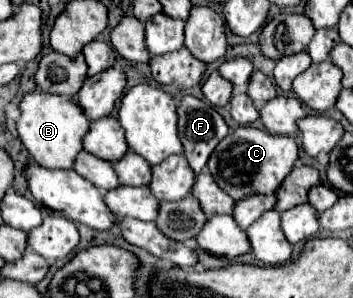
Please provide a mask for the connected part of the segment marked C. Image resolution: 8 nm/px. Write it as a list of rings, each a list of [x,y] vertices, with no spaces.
[[[239,126],[217,144],[213,154],[209,156],[207,168],[221,190],[225,190],[233,200],[239,200],[247,194],[275,192],[275,188],[293,168],[297,156],[299,148],[293,138],[273,136],[255,126]]]

